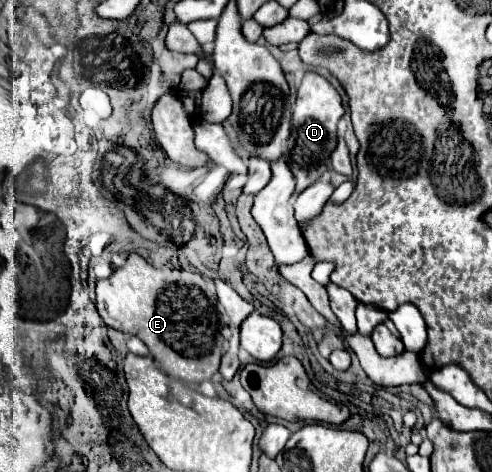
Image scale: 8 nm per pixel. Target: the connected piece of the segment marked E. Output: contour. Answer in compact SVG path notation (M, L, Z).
M131 253L127 263L115 269L109 279L97 281L95 303L103 321L113 329L139 337L167 375L185 383L201 383L219 371L223 343L219 317L201 289L203 283L199 273L161 271L141 255Z

